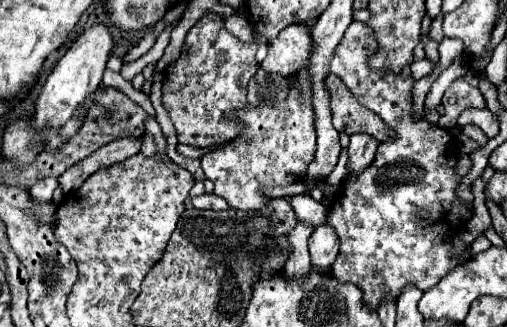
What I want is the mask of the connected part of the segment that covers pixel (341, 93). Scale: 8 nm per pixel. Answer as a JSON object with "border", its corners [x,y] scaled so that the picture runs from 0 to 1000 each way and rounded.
{"border":[[[647,226],[639,257],[651,294],[655,379],[667,404],[726,404],[742,416],[750,434],[769,428],[777,416],[777,404],[734,336],[722,336],[714,318],[706,318],[706,306],[694,294],[694,281],[686,281],[682,257],[667,232]]]}

